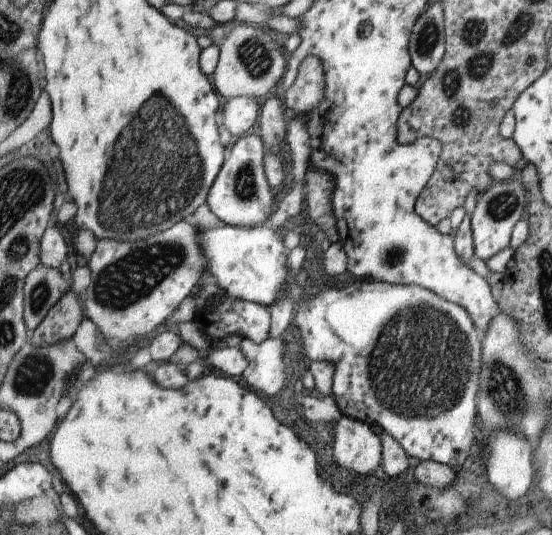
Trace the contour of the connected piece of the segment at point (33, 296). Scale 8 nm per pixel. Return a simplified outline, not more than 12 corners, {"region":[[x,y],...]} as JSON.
{"region":[[37,266],[24,283],[34,332],[70,289],[59,268]]}

